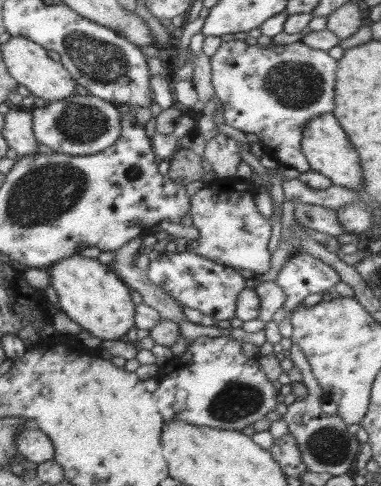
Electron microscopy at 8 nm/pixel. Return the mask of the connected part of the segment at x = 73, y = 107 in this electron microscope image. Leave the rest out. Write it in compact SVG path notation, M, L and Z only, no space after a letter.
M92 94L74 95L60 101L47 102L31 113L32 129L39 143L44 143L54 152L68 155L92 155L109 148L121 132L120 118L116 104Z

